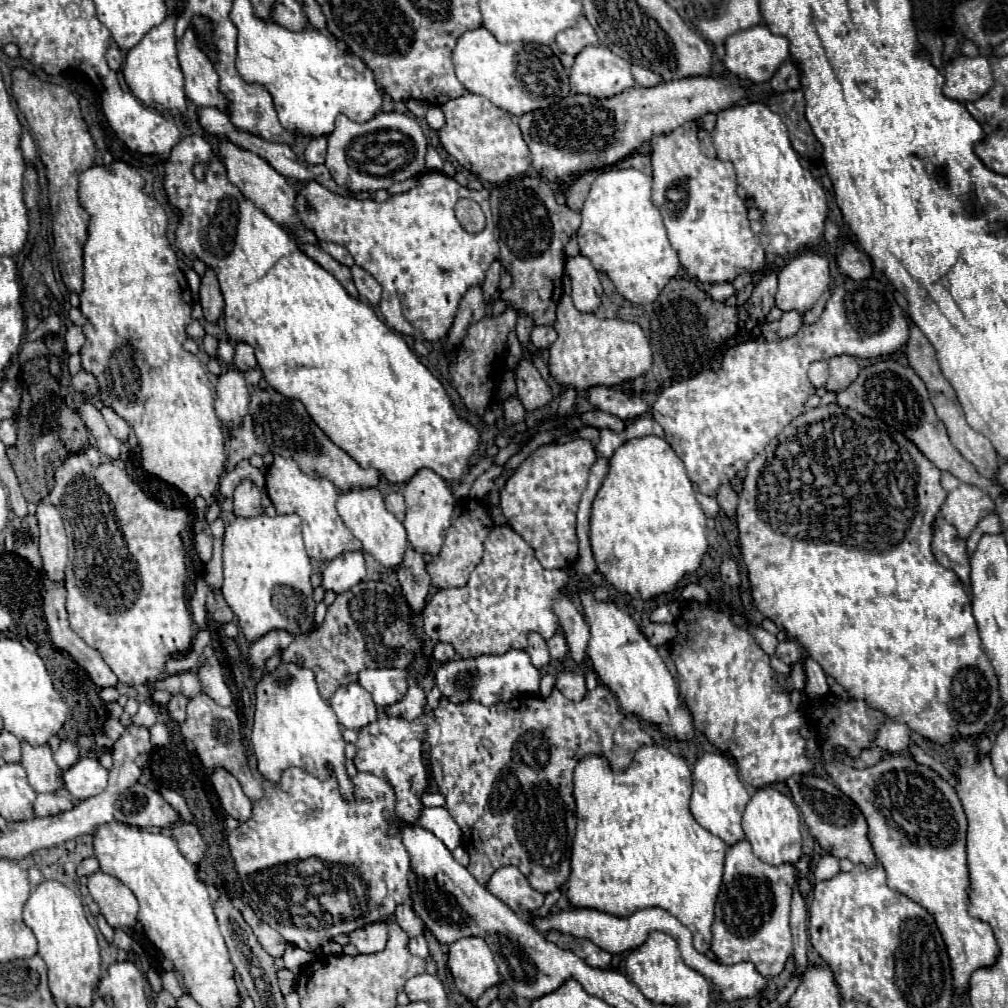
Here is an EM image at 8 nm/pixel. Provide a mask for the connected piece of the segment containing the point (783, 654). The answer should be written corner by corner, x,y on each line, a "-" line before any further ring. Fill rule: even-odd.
787,639
783,643
779,643
777,647
777,657
781,661
785,661
787,665
793,665
795,661
801,661
801,649
793,639

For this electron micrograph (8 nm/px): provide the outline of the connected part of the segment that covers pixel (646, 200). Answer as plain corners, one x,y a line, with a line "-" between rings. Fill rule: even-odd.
609,169
601,171
591,185
589,197
581,209
581,227
577,231
579,253
585,255
593,267
613,281
617,291
631,303
653,303
661,289
677,275
679,259
671,247
659,209
651,203
651,177
637,169

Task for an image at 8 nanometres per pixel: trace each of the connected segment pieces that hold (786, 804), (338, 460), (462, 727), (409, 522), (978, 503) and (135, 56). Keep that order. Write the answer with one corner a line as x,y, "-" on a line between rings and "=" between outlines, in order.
761,787
751,797
751,801
747,803
745,813
743,813
743,831
747,835
747,841
753,847
755,855
759,859
763,859
765,863
795,865
795,859
799,859
799,855
803,853
799,809
785,793
781,793
773,787
=
259,387
253,389
249,413
243,419
243,425
231,437
229,449
229,463
239,463
239,459
249,459
251,455
275,453
283,457
291,457
299,463
299,469
311,477
325,477
341,491
349,489
371,489
379,487
381,475
377,469
369,467
363,469
355,459
351,459
343,449
339,449
309,417
305,407
299,401
285,399
281,393
269,389
261,391
=
597,685
595,691
591,691
585,699
581,699
579,703
575,701
569,701
567,697
563,697
561,691
553,689
549,697
541,699
537,695
527,695
527,697
515,697
507,703
495,703
495,705
481,705
477,701
465,701
465,703
459,703
455,705
453,701
449,701
447,697
441,697
439,699
439,705
437,709
427,709
423,713
423,717
415,719
415,721
403,721
403,717
391,717
387,715
383,709
377,711
377,719
373,723
369,723
367,727
363,727
359,731
359,739
357,739
357,755
355,755
355,767
357,771
367,771
367,773
373,773
377,777
383,777
389,781
389,785
393,787
395,791
395,797
397,797
397,805
395,805
395,813
405,819
407,823
417,823
419,819
419,813
423,809
423,803
421,803
421,795
425,793
425,787
427,787
427,769
425,769
425,763
423,763
423,757
421,757
421,745
423,741
429,743
429,757
431,757
431,773
437,781
437,787
439,787
439,793
445,797
445,809
451,813
451,817
457,821
457,825
461,827
463,831
463,845
467,845
465,849
471,853
471,863
469,863
469,871
471,875
475,875
475,879
479,883
487,883
491,879
491,875
503,867
503,853
507,849
507,865
515,865
523,871
523,875
527,875
529,883
537,889
537,891
555,891
559,889
567,879
569,879
569,873
571,873
571,867
569,867
569,857
571,857
571,843
573,843
573,837
575,837
575,803
573,803
573,795
571,795
571,737
573,737
573,769
577,765
579,759
587,757
587,755
593,755
593,753
603,753
611,767
613,769
625,769
629,767
635,751
643,745
653,745
653,739
645,733
645,729
639,725
639,721
635,717
627,717
623,713
623,719
621,719
621,711
619,711
619,705
617,705
617,699
615,695
609,691
609,687
605,685
=
419,469
403,487
401,493
405,497
407,503
407,517
403,521
405,531
407,531
407,541
411,547
415,547
419,553
429,553
429,555
437,555
445,533
451,525
451,515
453,515
453,507
455,507
455,499
451,495
451,489
447,485
445,479
441,479
435,471
431,469
=
947,471
941,473
941,487
947,491
941,515
959,531
961,539
969,537
979,519
995,509
995,503
987,493
975,485
961,485
961,481
=
168,16
159,27
153,27
129,53
123,65
123,77
131,93
141,99
151,109
161,109
165,117
181,115
187,107
185,87
183,87
183,73
177,61
175,36
176,17

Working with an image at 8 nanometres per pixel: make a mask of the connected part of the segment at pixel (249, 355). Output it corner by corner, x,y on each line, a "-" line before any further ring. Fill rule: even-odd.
237,343
233,365
235,365
235,369
239,369
239,371
255,369
255,367
257,367
257,359
255,359
253,347
249,347
249,345
245,345
245,343

